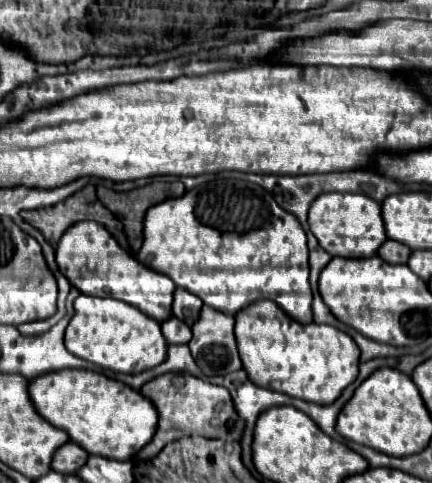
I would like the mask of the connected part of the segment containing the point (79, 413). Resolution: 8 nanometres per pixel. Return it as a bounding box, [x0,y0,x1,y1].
[29,369,157,461]

